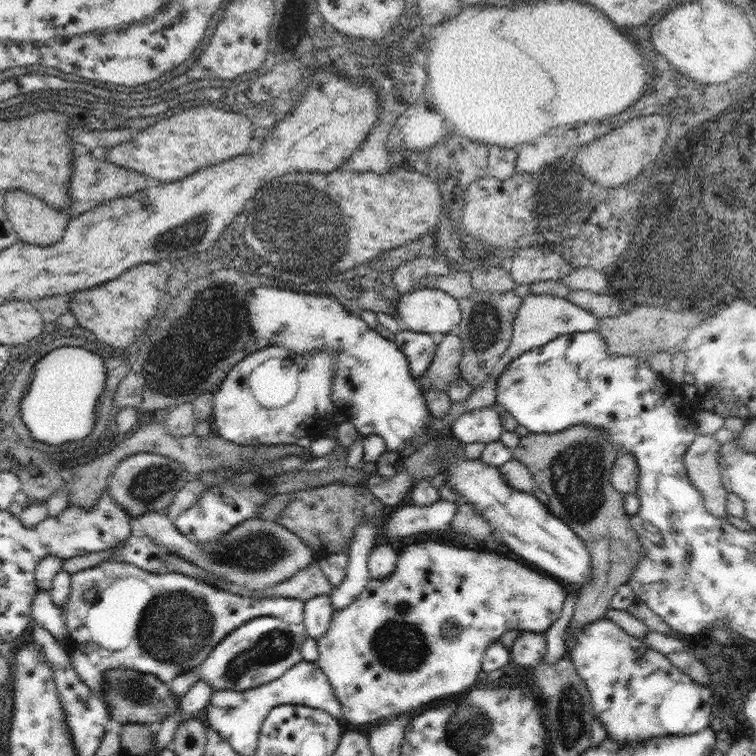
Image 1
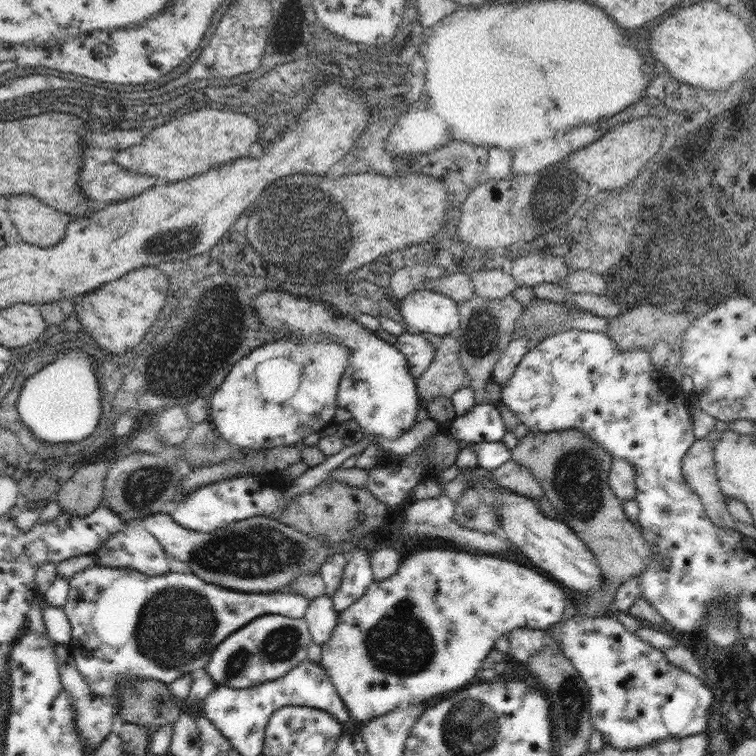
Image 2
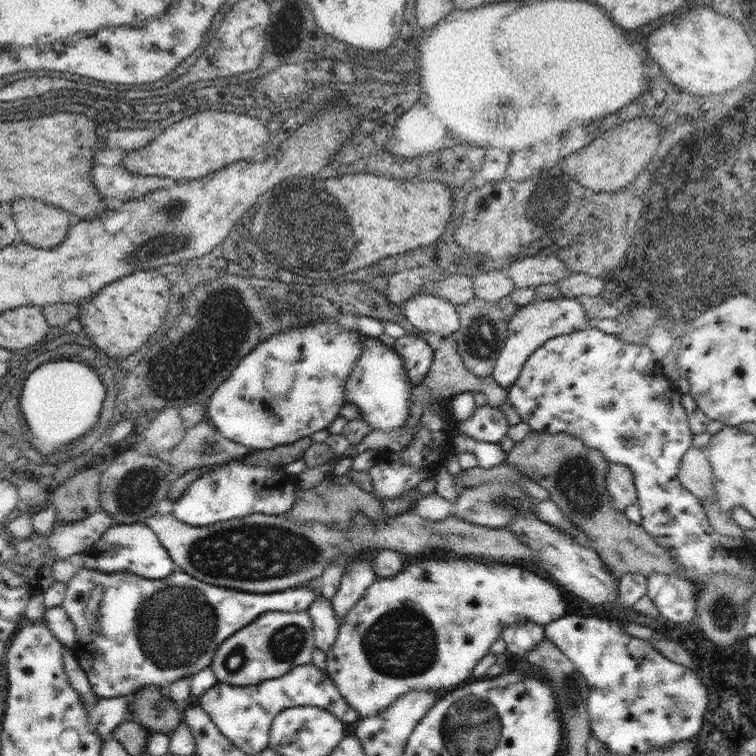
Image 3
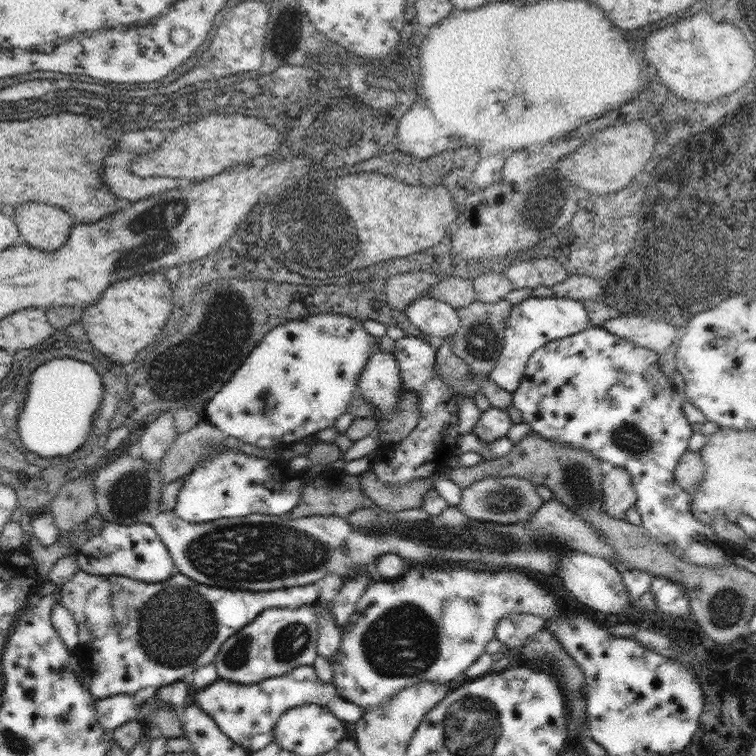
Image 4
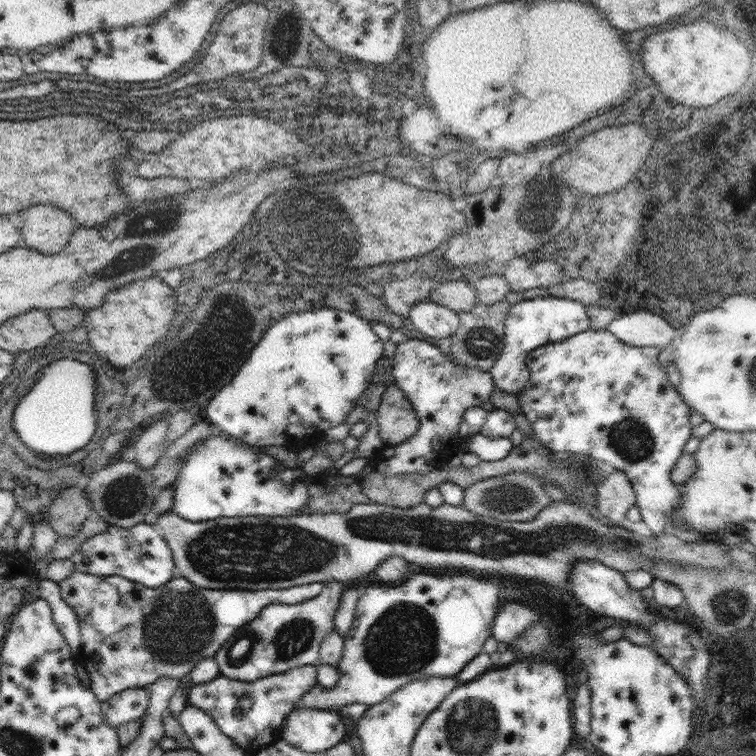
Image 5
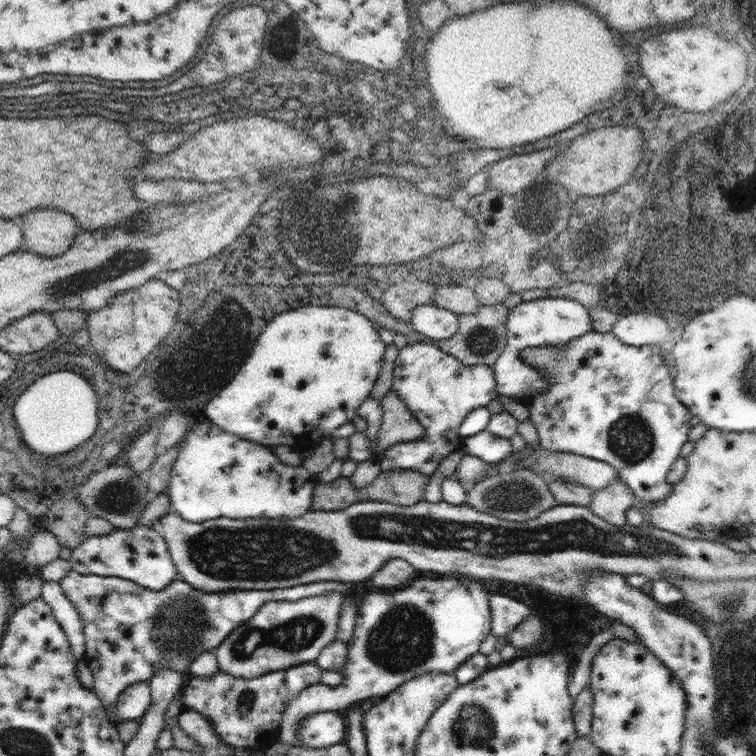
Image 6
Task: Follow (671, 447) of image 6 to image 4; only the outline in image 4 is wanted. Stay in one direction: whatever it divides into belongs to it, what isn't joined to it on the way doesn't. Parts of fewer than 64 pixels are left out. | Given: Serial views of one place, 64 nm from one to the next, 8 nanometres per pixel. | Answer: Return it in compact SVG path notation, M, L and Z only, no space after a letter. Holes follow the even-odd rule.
M587 326L573 336L565 336L537 348L529 356L523 380L511 394L511 400L521 412L523 422L529 424L539 436L559 446L589 450L595 458L611 462L615 468L625 468L635 486L635 508L641 516L641 524L653 538L657 538L661 544L675 544L681 550L681 558L689 564L707 568L721 564L729 566L733 552L739 548L721 540L713 526L705 526L695 518L691 496L675 482L675 468L681 456L687 452L687 442L693 430L681 408L683 394L673 388L667 370L657 358L659 356L653 350L639 348L629 340L607 332L603 326Z

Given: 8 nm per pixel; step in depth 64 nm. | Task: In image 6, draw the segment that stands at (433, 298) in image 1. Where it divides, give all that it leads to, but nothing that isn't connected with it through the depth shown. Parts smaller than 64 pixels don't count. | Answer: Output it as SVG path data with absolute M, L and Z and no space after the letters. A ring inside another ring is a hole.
M421 304L413 308L409 324L427 338L449 340L459 330L459 316L451 310L437 308L435 304Z

